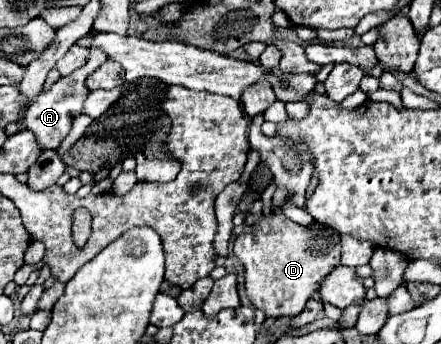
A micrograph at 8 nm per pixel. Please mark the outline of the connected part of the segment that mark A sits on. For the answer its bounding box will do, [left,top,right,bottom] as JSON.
[26,47,108,149]

